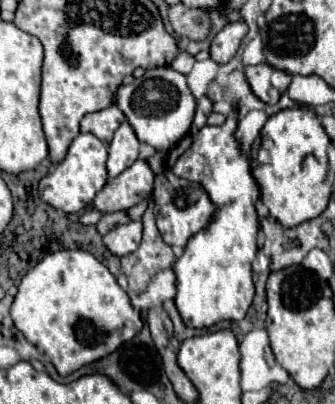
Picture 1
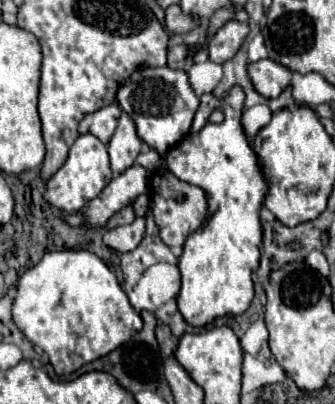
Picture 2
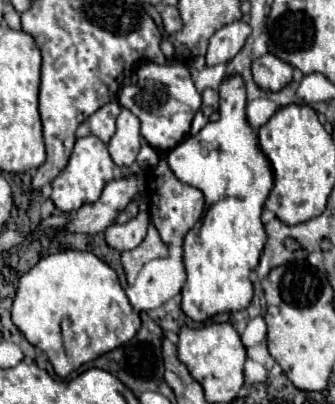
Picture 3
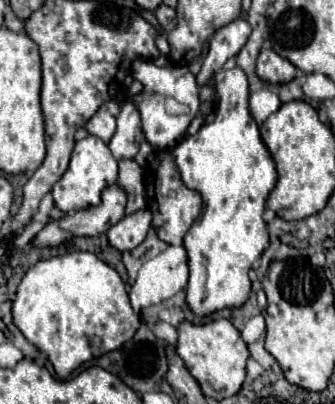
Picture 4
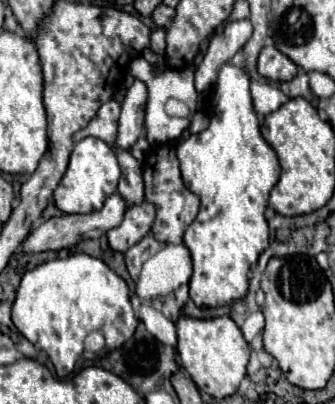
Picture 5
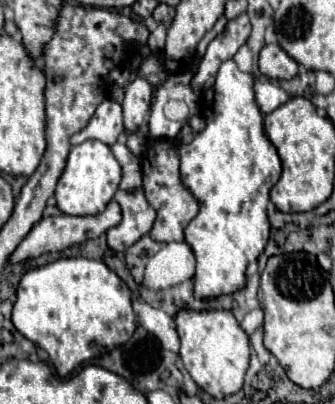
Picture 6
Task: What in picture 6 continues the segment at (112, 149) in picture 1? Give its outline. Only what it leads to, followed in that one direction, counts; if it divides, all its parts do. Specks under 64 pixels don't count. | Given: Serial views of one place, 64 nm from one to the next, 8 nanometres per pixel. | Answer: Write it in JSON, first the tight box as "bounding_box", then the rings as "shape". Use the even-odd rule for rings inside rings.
{"bounding_box":[122,76,152,136],"shape":[[[138,76],[134,82],[128,84],[126,88],[126,96],[122,102],[122,110],[124,110],[124,134],[128,136],[128,132],[138,132],[140,126],[146,120],[146,114],[150,110],[150,102],[152,102],[152,86],[148,84],[146,78]]]}

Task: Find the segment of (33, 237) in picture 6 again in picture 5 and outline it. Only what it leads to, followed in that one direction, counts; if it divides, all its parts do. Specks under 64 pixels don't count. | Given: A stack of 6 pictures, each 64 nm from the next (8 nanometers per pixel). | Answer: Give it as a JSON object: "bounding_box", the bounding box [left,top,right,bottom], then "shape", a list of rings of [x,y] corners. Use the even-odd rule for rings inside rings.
{"bounding_box":[24,192,126,252],"shape":[[[114,192],[104,200],[102,210],[94,210],[90,214],[64,214],[60,218],[50,218],[44,224],[32,228],[32,232],[28,234],[28,238],[24,240],[24,252],[44,252],[44,250],[62,250],[68,246],[74,246],[76,242],[84,240],[84,238],[100,238],[102,234],[106,234],[110,228],[118,226],[120,220],[124,218],[126,212],[126,202],[124,198]]]}

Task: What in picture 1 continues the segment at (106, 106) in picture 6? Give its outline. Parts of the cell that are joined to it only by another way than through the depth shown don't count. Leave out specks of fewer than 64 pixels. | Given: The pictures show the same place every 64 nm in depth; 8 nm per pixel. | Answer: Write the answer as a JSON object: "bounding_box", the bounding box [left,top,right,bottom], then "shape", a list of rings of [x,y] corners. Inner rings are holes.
{"bounding_box":[80,104,126,144],"shape":[[[116,104],[100,110],[100,112],[94,112],[94,114],[88,114],[82,118],[80,122],[80,130],[82,132],[90,132],[94,134],[96,138],[100,138],[104,144],[110,144],[116,128],[126,120],[126,116],[120,112],[120,108]]]}

